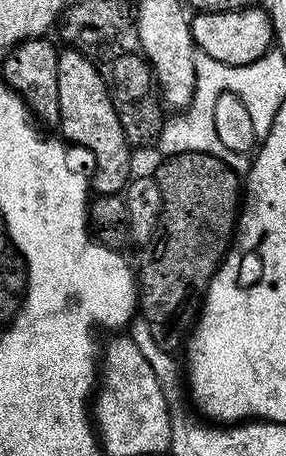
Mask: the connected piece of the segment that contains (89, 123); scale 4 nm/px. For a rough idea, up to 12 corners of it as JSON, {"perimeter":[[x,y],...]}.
{"perimeter":[[60,50],[62,138],[95,154],[99,195],[133,175],[133,144],[103,74],[88,55]]}

